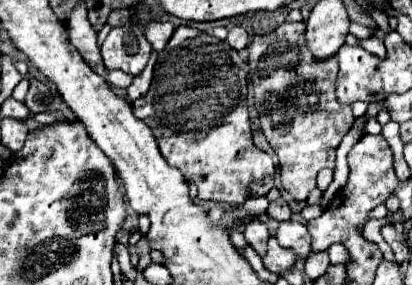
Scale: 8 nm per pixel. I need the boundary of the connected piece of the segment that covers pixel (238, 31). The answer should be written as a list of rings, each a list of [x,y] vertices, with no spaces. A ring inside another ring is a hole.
[[[235,26],[227,36],[227,44],[235,50],[243,50],[247,46],[247,42],[249,42],[249,36],[241,26]]]

